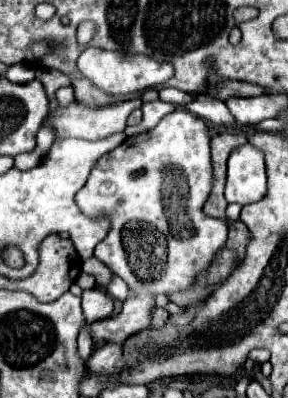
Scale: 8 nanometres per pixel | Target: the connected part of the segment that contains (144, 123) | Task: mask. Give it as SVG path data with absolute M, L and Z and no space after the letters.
M164 101L144 103L144 105L142 105L142 113L144 113L142 121L140 121L136 127L126 127L124 133L126 133L128 137L132 137L132 135L138 135L138 133L142 133L142 131L146 131L146 129L150 129L150 127L156 127L158 121L160 121L164 115L168 115L170 111L174 111L174 109L176 109L176 105L164 103Z

